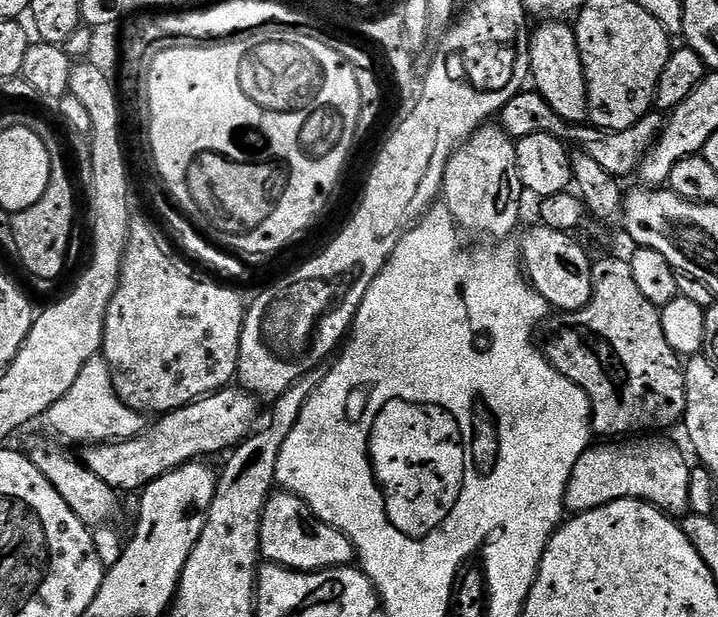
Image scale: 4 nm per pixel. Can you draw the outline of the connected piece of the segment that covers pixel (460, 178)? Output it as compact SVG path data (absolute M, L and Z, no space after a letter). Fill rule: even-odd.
M489 122L461 144L450 158L444 175L442 189L443 201L447 204L452 216L456 219L456 227L463 230L469 237L489 236L492 240L504 240L520 224L520 203L526 197L526 189L520 171L513 137L504 131L503 127Z

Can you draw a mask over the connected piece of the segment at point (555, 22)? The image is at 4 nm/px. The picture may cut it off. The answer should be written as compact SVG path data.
M548 18L543 21L540 29L533 31L530 36L531 83L535 91L554 110L558 118L562 118L569 126L580 126L588 120L588 91L582 58L578 50L576 29L571 23L560 18Z

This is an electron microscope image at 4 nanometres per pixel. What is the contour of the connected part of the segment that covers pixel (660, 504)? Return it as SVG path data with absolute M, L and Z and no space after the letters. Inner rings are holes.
M652 434L647 438L620 438L615 442L596 442L589 446L582 458L574 462L574 474L570 474L564 495L565 509L579 514L615 500L643 500L673 518L683 517L690 509L693 465L688 464L678 445L658 437Z

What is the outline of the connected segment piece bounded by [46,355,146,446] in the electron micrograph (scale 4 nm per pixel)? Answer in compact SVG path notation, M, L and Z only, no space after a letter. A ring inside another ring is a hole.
M103 355L96 356L82 366L82 374L74 381L74 386L50 406L46 414L46 421L61 436L61 441L69 440L79 446L91 446L94 444L111 444L118 440L128 440L131 436L138 436L145 431L145 417L136 412L130 406L126 406L118 398L118 394L112 388L112 375Z

